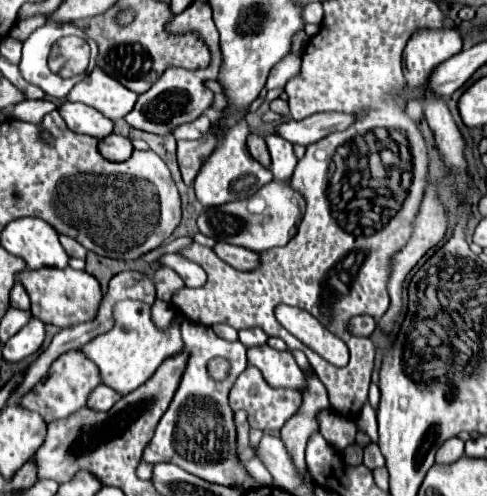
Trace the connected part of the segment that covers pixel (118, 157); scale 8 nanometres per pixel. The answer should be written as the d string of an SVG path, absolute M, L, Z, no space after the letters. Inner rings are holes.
M116 133L104 137L98 147L100 147L100 153L102 153L108 161L126 161L126 159L132 155L132 151L134 151L132 141L130 141L128 137L116 135Z

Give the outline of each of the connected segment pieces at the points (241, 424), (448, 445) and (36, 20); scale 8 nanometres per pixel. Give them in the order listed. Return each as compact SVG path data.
M242 409L242 411L236 411L234 417L236 417L236 429L238 429L238 447L246 447L246 445L250 445L250 443L248 443L250 425L248 425L248 421L246 421L246 411L244 411L244 409Z
M454 437L442 445L442 449L436 453L436 463L454 463L464 455L465 442Z
M34 15L32 19L30 19L30 17L28 17L28 19L22 19L22 21L16 23L16 27L14 27L14 31L10 33L10 37L16 37L18 41L26 41L28 35L30 35L38 25L42 25L44 21L46 21L44 15Z

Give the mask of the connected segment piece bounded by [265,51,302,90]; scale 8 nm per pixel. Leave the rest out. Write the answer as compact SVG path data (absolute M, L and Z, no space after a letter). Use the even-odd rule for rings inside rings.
M296 51L290 53L290 57L284 57L284 61L278 63L270 71L270 77L268 77L268 83L266 83L265 88L267 90L282 89L292 77L296 77L300 73L300 67L302 67L300 55Z

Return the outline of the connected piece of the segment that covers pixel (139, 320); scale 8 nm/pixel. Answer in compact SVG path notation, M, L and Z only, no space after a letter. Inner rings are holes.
M120 301L114 307L116 325L102 337L96 337L94 341L82 347L86 357L98 365L104 379L102 383L110 385L114 391L122 395L128 395L130 391L138 389L138 385L146 383L154 375L154 371L160 367L164 359L184 349L180 327L170 323L168 329L158 329L152 321L150 309L152 305L140 301Z

